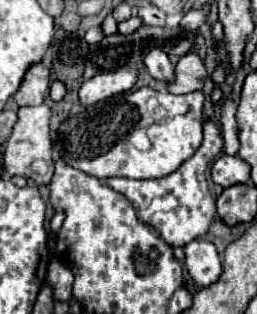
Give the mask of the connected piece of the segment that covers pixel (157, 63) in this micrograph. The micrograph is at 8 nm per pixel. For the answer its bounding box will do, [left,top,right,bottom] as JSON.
[144,48,174,82]

